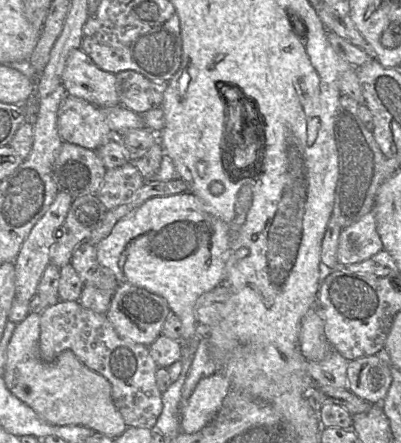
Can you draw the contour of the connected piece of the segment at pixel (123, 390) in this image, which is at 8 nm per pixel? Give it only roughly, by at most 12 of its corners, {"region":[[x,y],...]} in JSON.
{"region":[[78,300],[40,314],[38,353],[72,351],[108,380],[127,427],[162,400],[147,346]]}

